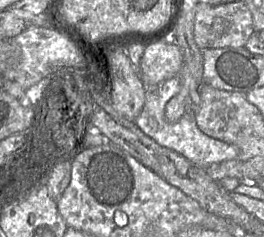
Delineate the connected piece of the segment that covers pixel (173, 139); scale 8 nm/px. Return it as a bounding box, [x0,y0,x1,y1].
[134,111,238,168]

